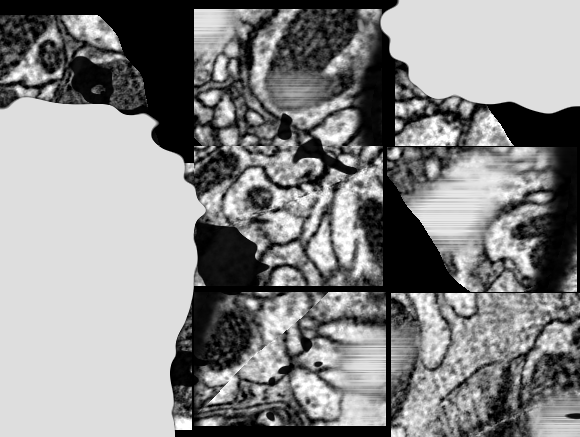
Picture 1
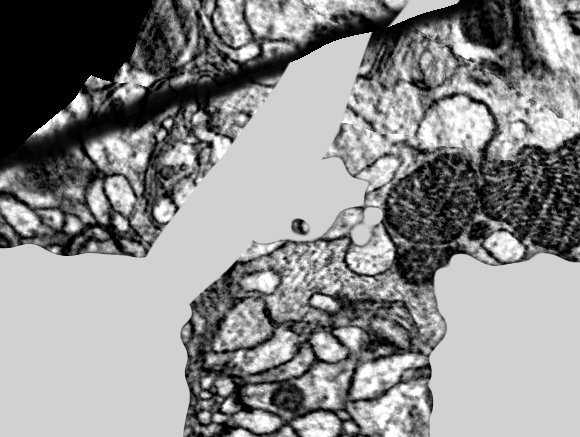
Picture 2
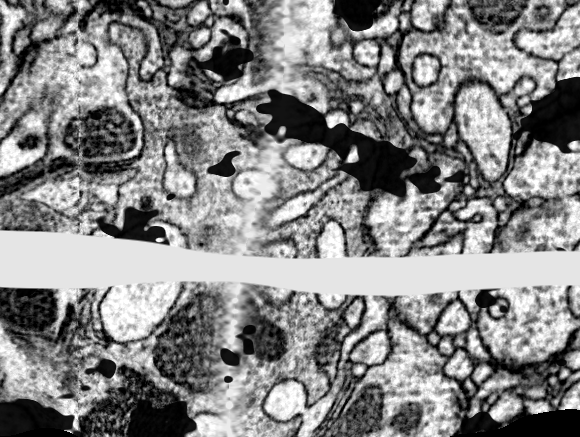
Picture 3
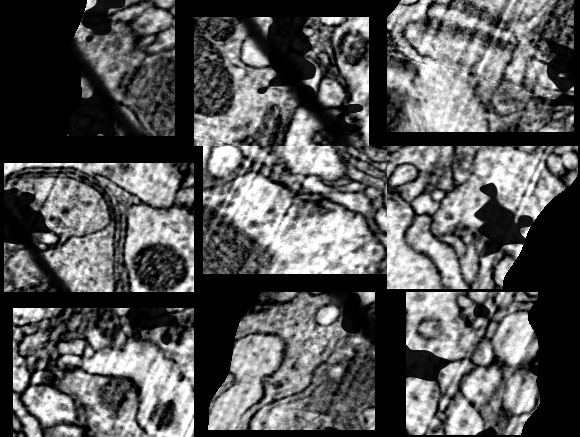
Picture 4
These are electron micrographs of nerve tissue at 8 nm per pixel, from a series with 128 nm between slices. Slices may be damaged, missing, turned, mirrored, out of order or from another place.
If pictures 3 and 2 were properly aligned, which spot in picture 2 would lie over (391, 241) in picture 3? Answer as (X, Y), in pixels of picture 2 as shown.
(306, 346)

